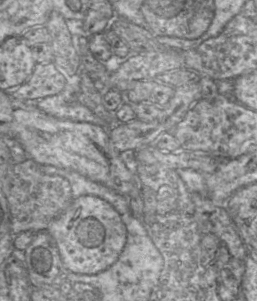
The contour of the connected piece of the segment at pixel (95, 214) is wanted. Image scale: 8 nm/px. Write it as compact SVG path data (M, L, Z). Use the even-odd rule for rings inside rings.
M83 195L71 201L47 227L56 241L62 263L69 272L93 275L108 269L121 254L127 230L118 212L105 200Z

